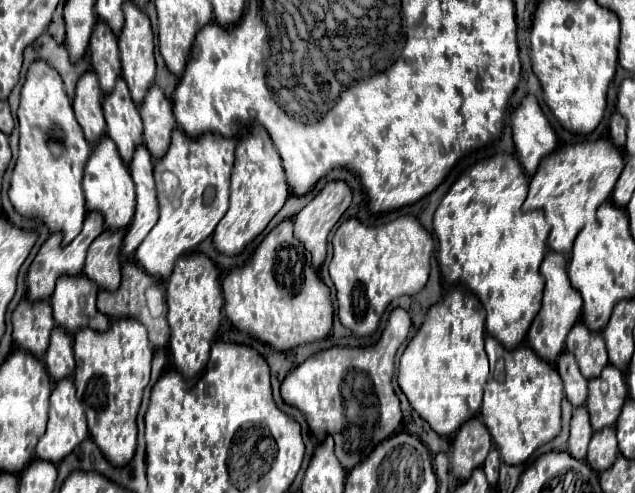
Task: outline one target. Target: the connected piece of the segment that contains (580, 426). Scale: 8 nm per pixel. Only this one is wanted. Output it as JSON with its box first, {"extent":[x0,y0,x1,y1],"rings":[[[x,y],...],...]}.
{"extent":[568,406,594,460],"rings":[[[584,406],[576,408],[574,416],[572,416],[570,440],[568,440],[568,452],[572,454],[572,458],[576,458],[576,460],[586,458],[586,448],[588,448],[588,442],[590,442],[592,434],[594,434],[594,430],[590,426],[588,410]]]}

